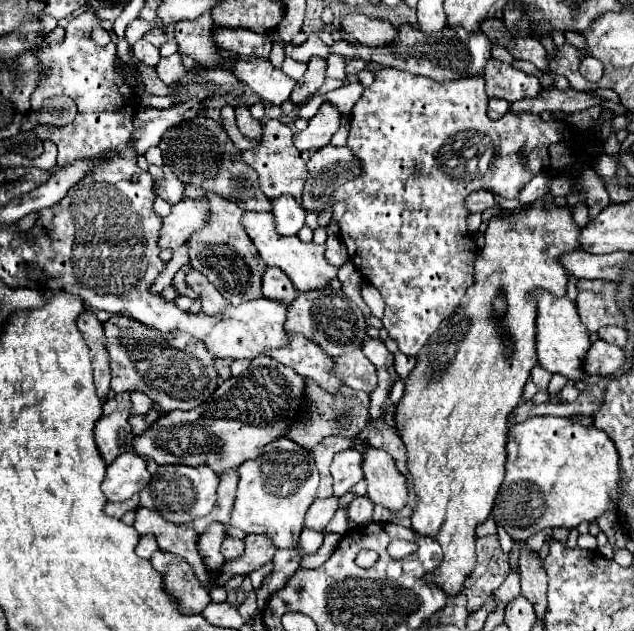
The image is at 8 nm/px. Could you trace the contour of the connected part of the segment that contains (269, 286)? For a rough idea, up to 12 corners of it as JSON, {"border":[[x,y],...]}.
{"border":[[281,269],[263,275],[263,297],[285,307],[297,289]]}

